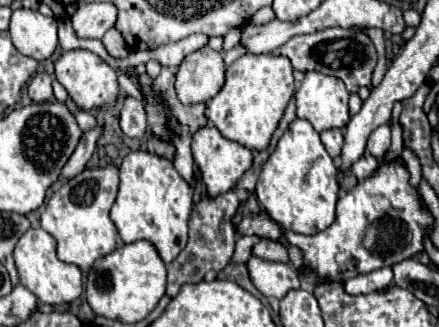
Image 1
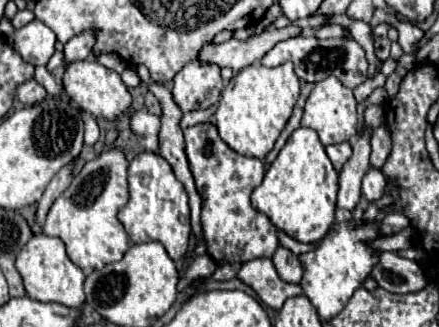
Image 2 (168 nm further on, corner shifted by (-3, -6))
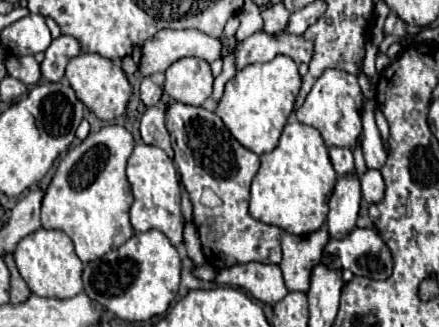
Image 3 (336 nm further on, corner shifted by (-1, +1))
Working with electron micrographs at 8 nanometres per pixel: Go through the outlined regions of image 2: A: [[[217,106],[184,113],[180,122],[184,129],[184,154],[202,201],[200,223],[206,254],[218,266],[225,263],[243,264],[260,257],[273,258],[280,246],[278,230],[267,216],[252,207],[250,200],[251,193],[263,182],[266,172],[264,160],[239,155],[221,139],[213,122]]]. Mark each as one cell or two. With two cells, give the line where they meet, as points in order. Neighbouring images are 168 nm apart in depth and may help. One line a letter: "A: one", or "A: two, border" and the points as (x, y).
A: two, border (212, 121), (198, 122), (184, 129)

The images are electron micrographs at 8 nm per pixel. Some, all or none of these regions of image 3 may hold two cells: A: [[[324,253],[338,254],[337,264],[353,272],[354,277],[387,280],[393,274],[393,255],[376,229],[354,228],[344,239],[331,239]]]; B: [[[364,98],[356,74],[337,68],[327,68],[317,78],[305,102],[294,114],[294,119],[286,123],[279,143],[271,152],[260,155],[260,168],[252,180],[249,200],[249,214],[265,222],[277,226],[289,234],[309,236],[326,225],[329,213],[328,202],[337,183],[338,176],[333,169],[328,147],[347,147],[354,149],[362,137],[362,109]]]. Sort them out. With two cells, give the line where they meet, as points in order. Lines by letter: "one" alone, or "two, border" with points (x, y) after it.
A: one
B: two, border (294, 119), (312, 125), (320, 133), (328, 146)

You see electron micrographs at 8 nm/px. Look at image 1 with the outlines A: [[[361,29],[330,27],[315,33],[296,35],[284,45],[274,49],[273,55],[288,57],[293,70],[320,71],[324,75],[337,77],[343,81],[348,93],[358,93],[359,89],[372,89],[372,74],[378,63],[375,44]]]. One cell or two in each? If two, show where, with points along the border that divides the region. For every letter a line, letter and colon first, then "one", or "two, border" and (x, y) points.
A: one

